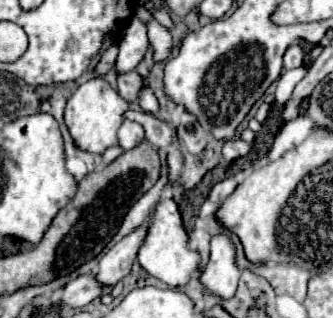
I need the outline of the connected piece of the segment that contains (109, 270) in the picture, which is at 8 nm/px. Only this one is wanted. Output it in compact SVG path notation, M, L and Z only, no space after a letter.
M148 222L140 226L140 230L134 230L128 234L128 238L122 238L116 246L112 246L98 262L98 270L94 272L94 278L102 288L112 288L118 280L130 274L130 268L136 260L138 248L146 236Z

